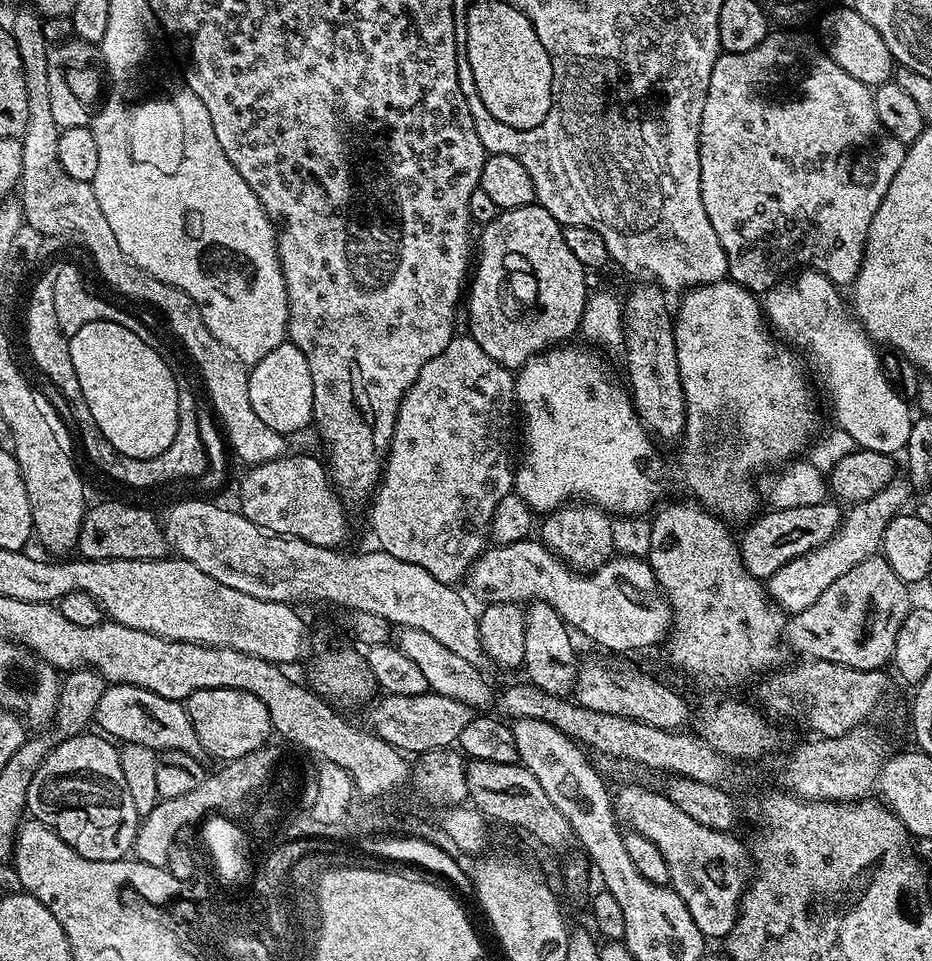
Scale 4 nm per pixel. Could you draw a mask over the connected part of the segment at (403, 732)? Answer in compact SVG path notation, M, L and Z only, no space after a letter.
M431 690L417 696L384 694L371 705L371 708L371 731L405 754L419 754L453 747L459 741L463 728L470 723L474 715L474 709L470 706L454 702L454 698L442 698Z

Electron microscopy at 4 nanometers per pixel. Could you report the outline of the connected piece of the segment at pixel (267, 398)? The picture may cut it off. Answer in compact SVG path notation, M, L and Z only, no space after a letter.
M291 342L278 345L266 358L262 358L258 363L251 365L248 374L248 397L250 406L270 430L278 430L285 434L300 432L304 427L312 424L312 407L314 406L314 382L310 378L310 362L306 362L306 354L298 350Z

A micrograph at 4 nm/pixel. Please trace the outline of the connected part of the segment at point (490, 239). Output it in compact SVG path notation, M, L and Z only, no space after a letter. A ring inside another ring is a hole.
M533 202L521 208L501 211L494 222L483 225L480 236L480 261L475 261L474 275L470 280L472 293L467 293L468 328L471 338L494 358L503 368L518 370L536 353L553 346L563 345L572 335L580 332L580 323L584 317L584 307L588 305L590 287L584 281L586 270L578 258L574 258L566 246L564 229L545 208ZM504 287L524 308L532 312L504 312Z

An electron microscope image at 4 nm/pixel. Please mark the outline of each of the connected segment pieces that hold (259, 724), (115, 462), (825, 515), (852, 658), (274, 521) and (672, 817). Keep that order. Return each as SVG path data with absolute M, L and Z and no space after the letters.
M198 690L188 697L186 707L198 742L209 757L217 756L220 762L237 760L250 754L250 750L258 750L269 743L274 732L266 706L262 706L254 694L242 690Z
M187 386L181 387L178 394L178 430L174 434L174 442L170 442L170 446L166 446L166 450L162 450L162 454L149 460L135 460L129 456L124 456L118 450L114 450L114 446L110 446L110 442L102 434L102 430L98 430L98 426L86 406L86 398L66 394L62 400L64 404L68 404L69 410L72 411L73 421L71 420L71 423L74 428L74 423L76 423L77 429L75 428L75 431L78 436L78 431L80 431L89 458L110 479L117 480L120 484L129 484L132 488L152 488L155 484L168 484L171 480L192 480L195 476L200 478L208 471L207 450L203 446L202 437L198 430L198 404L196 404L195 394Z
M825 502L815 504L814 506L797 506L792 509L768 510L761 520L756 520L744 532L744 537L739 537L738 547L740 557L746 566L746 570L754 577L767 578L774 575L786 562L798 558L800 555L806 555L808 551L822 546L839 529L842 519L842 509L839 503Z
M877 554L866 558L865 561L859 562L852 570L847 570L846 574L842 574L840 578L835 579L833 583L806 610L795 613L787 621L786 624L786 644L789 649L792 648L796 652L801 652L801 657L811 658L813 660L825 660L826 662L834 662L838 666L850 666L854 670L870 670L875 672L883 669L889 661L891 661L894 654L894 642L898 642L898 630L902 630L902 622L906 622L909 612L912 611L913 601L908 601L908 592L910 592L909 585L902 582L902 578L898 578L898 574L894 574L894 570L890 570L890 562L886 562L883 555Z
M285 454L270 462L251 465L240 480L239 511L268 532L339 549L348 536L348 516L325 465L321 461L320 464L312 456Z
M628 784L614 792L614 813L625 829L642 834L662 850L666 866L670 866L670 886L686 902L694 926L706 938L727 937L740 912L740 898L746 887L744 868L740 865L740 844L731 831L704 826L678 810L663 791L651 792Z

